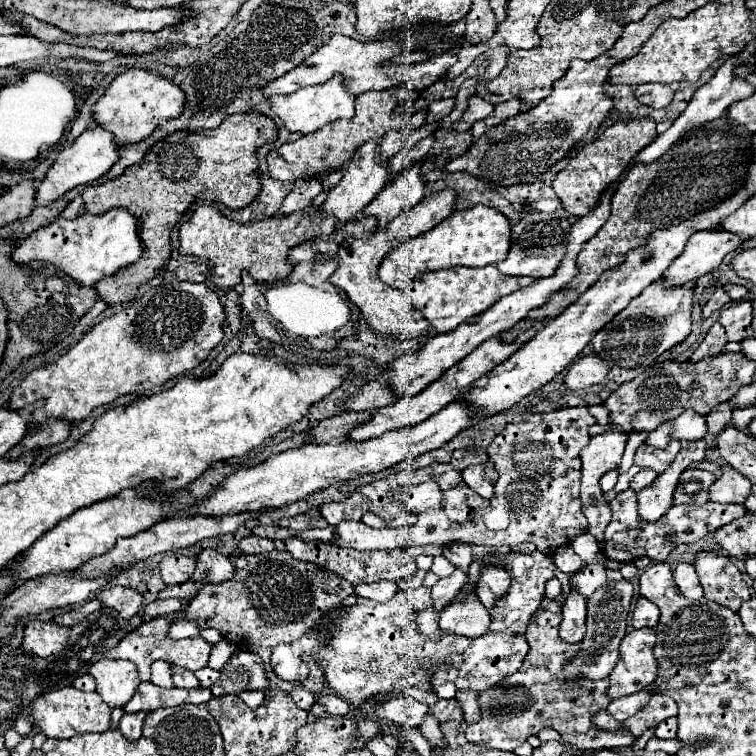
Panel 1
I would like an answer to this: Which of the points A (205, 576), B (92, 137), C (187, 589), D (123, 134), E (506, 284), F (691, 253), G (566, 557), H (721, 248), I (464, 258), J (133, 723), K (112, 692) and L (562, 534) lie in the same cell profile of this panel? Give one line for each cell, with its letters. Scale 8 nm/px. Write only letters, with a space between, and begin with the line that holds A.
A
B
C
D
E
F H
G
I
J
K
L

